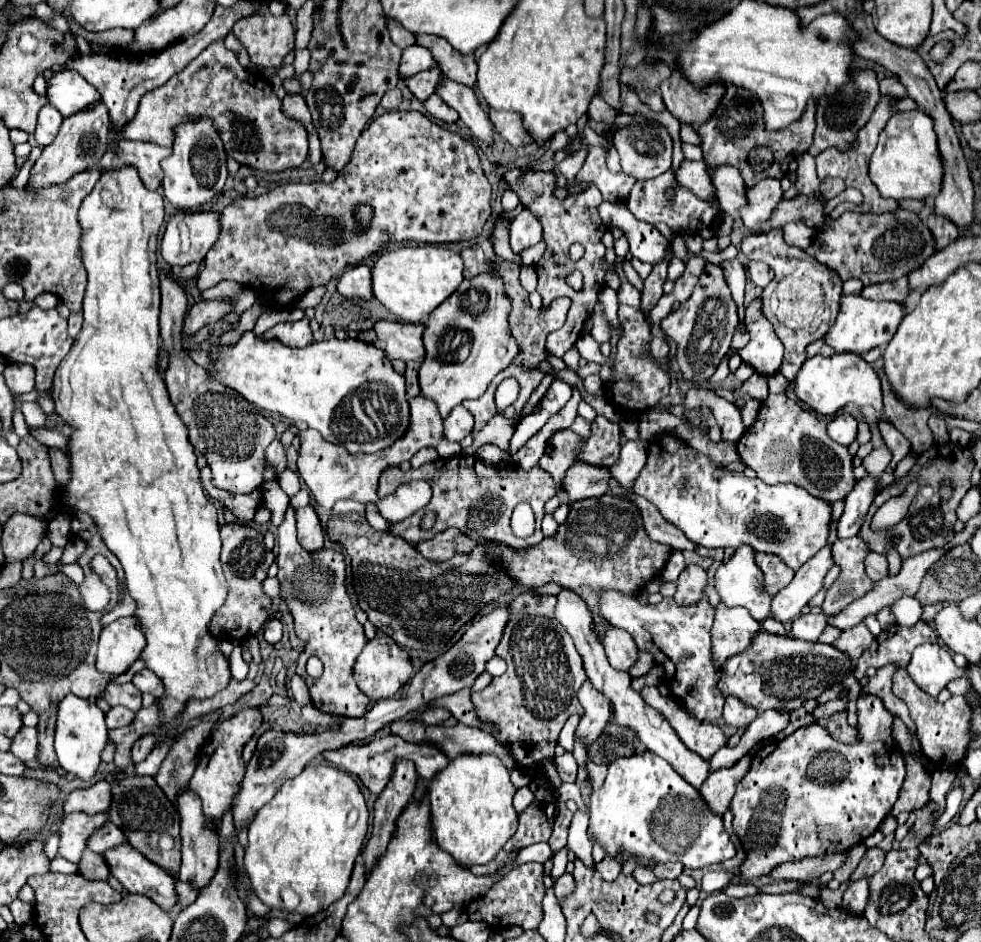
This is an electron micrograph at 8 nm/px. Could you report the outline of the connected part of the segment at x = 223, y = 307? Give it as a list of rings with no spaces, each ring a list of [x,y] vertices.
[[[198,301],[190,307],[190,311],[184,319],[182,333],[186,337],[194,337],[206,323],[214,323],[230,311],[232,311],[232,307],[228,301]]]

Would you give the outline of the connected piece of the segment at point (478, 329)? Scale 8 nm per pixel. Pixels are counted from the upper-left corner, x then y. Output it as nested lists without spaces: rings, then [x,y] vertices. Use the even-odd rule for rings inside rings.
[[[480,273],[470,281],[464,281],[444,303],[440,303],[432,313],[430,319],[426,323],[426,335],[424,335],[424,345],[426,345],[426,359],[420,367],[420,387],[422,387],[422,395],[430,397],[438,403],[442,417],[446,417],[452,407],[460,405],[464,399],[478,399],[480,395],[484,395],[484,391],[488,389],[490,381],[504,371],[520,353],[512,333],[510,333],[510,325],[508,325],[508,315],[512,309],[512,301],[510,297],[504,293],[504,281],[500,275],[496,273]],[[468,289],[476,289],[488,295],[488,305],[480,315],[472,315],[468,309],[468,301],[466,301],[466,293]]]

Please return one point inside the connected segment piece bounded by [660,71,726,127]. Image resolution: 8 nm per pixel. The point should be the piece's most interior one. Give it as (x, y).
(692, 107)

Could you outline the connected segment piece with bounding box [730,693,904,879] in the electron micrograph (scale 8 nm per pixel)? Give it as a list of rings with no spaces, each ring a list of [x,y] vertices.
[[[860,695],[856,702],[860,743],[844,745],[830,737],[820,725],[808,725],[792,733],[790,737],[768,743],[752,757],[750,771],[736,785],[736,795],[730,803],[734,815],[734,833],[738,835],[746,859],[738,867],[738,877],[758,879],[772,873],[782,863],[800,861],[806,857],[822,857],[836,849],[836,831],[876,831],[878,825],[892,811],[898,791],[904,781],[904,759],[898,745],[892,739],[894,715],[884,707],[884,701],[876,695]]]

